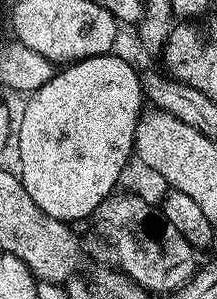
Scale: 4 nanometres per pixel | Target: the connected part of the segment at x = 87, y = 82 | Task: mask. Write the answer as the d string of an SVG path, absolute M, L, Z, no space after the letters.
M117 53L89 56L55 70L52 81L29 96L22 120L16 123L18 159L22 162L20 178L28 197L62 223L77 224L77 219L86 219L97 212L106 198L115 194L118 178L126 162L134 155L134 134L143 114L144 96L139 68L134 68Z

